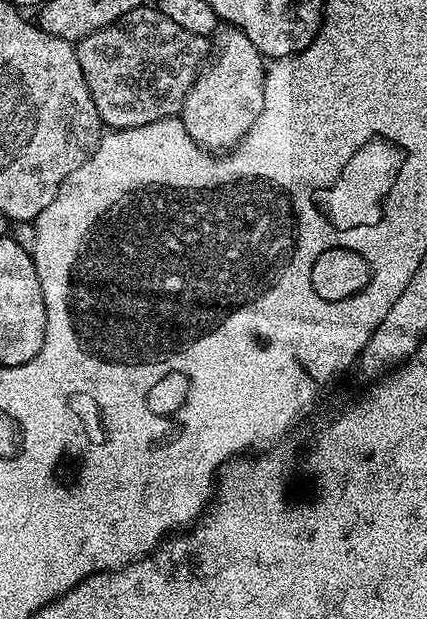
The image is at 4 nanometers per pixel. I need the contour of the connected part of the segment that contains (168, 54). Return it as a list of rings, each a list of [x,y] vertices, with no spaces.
[[[156,6],[130,10],[75,45],[78,66],[82,66],[82,78],[86,78],[100,123],[112,130],[179,117],[186,94],[210,51],[209,37],[182,30]]]

